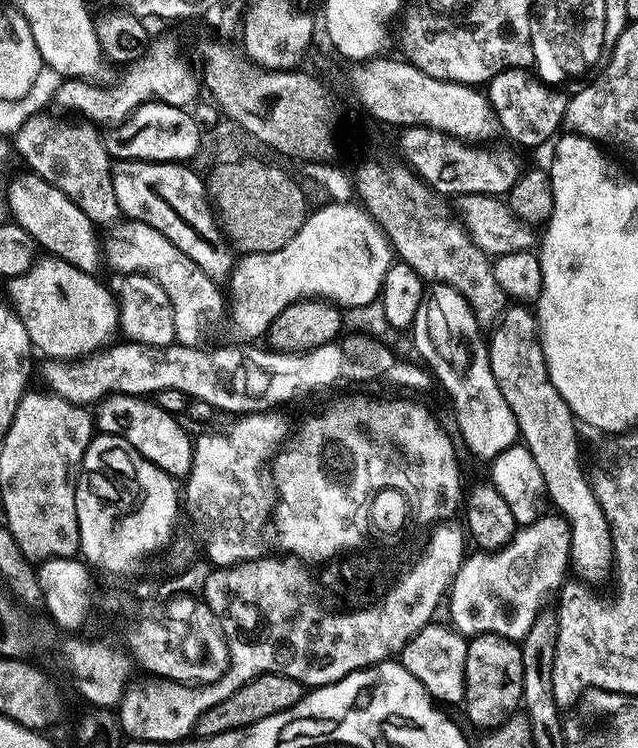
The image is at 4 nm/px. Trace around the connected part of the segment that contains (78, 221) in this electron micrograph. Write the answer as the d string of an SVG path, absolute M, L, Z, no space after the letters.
M39 178L22 180L18 184L13 183L8 191L8 206L10 216L15 223L36 239L37 245L44 248L49 257L70 262L83 272L99 273L100 258L102 262L102 240L96 237L97 225L92 223L86 214L62 190L58 190L53 184Z

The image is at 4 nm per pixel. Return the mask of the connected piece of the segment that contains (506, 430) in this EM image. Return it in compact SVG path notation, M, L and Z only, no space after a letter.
M433 283L424 293L410 335L416 343L417 354L421 356L419 359L435 379L436 376L440 379L441 386L448 391L456 406L456 422L465 446L478 459L491 462L517 443L520 427L514 418L514 410L506 406L506 398L502 398L502 390L498 390L490 366L486 332L480 329L480 324L481 317L474 314L458 290L449 284Z

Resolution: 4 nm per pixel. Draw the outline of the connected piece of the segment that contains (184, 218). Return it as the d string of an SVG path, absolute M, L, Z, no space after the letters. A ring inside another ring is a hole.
M151 160L119 161L115 177L120 211L129 221L144 221L153 227L182 250L183 254L192 258L211 279L222 282L233 272L238 256L237 253L232 253L232 248L228 245L229 237L222 231L214 215L206 180L188 167L192 166L185 166L183 163L153 164ZM167 192L178 192L178 200L182 204L190 198L188 210L184 212Z

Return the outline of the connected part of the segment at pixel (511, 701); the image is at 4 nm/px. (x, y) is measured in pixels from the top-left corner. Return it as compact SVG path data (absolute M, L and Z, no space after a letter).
M475 636L469 639L464 671L464 696L468 720L477 724L480 730L496 728L504 717L517 711L524 699L520 644L501 636Z

